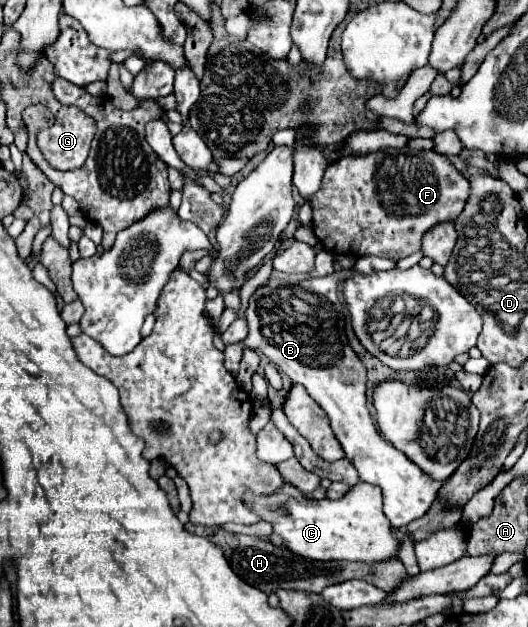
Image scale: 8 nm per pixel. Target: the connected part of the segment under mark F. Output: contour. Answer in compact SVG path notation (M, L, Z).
M384 148L364 156L344 156L332 162L322 178L322 186L308 200L314 212L312 230L324 250L348 256L390 256L392 260L406 258L418 252L422 236L438 222L458 218L470 194L468 180L450 164L450 160L434 150Z

